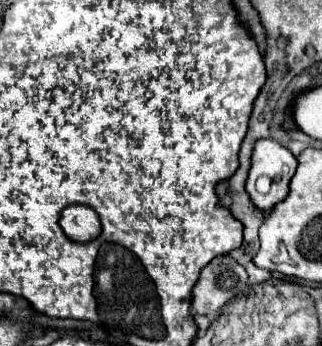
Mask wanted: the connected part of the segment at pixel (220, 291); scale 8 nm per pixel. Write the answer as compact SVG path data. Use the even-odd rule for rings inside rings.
M231 256L213 258L193 286L191 308L195 314L215 316L247 284L247 272Z

